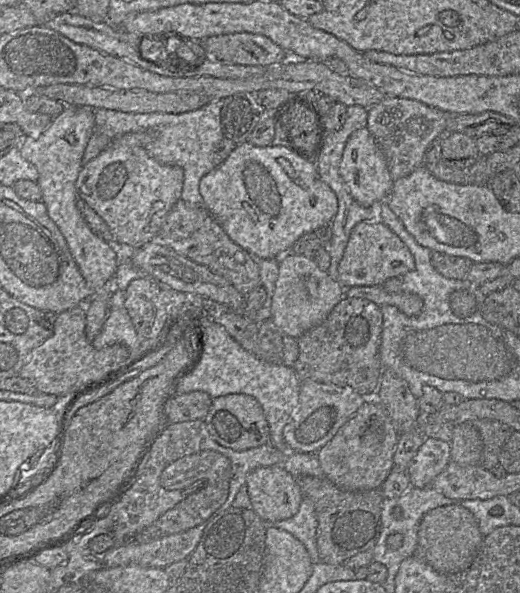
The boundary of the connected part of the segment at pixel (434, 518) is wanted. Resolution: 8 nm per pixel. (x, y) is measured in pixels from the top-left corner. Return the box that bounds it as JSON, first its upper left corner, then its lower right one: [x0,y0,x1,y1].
[413,504,483,574]

